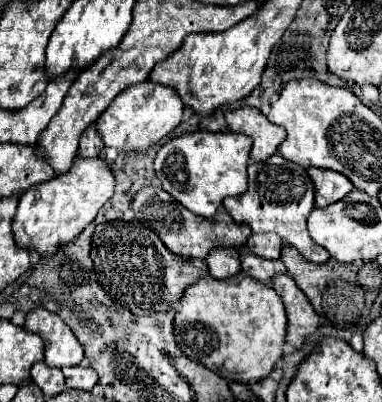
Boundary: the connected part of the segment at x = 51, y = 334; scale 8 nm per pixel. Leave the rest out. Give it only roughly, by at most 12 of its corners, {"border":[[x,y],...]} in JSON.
{"border":[[27,313],[25,329],[45,343],[49,367],[79,365],[83,347],[63,319]]}

